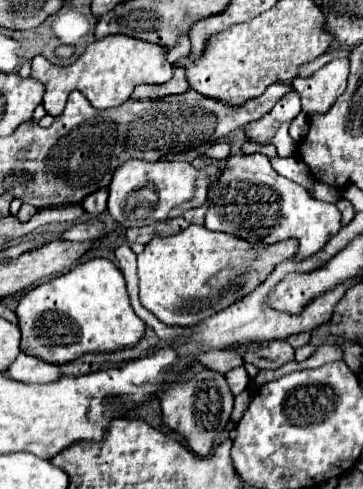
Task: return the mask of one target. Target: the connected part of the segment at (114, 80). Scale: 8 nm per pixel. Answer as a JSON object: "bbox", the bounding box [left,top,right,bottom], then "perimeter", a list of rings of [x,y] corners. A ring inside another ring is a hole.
{"bbox":[32,34,172,116],"perimeter":[[[110,34],[86,46],[80,58],[70,66],[56,66],[44,56],[34,56],[32,78],[46,86],[42,106],[50,116],[64,110],[66,98],[72,90],[80,90],[94,108],[114,108],[124,104],[138,84],[164,84],[172,78],[172,64],[166,60],[166,48],[154,42],[142,42],[126,34]]]}

